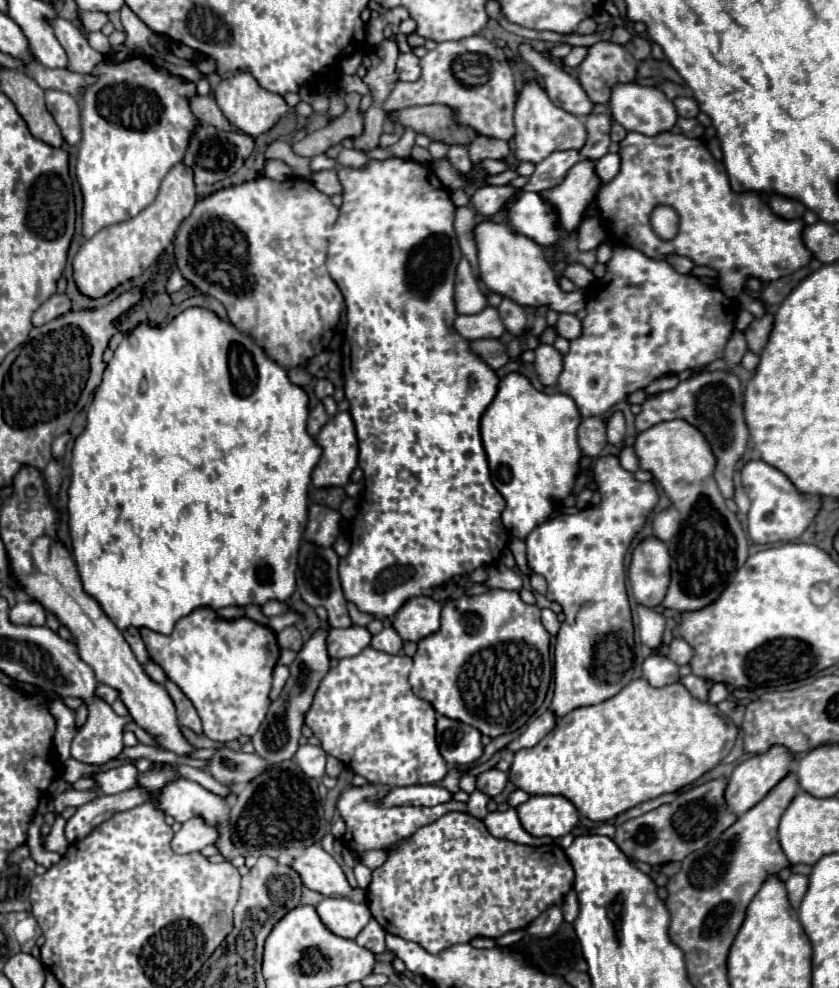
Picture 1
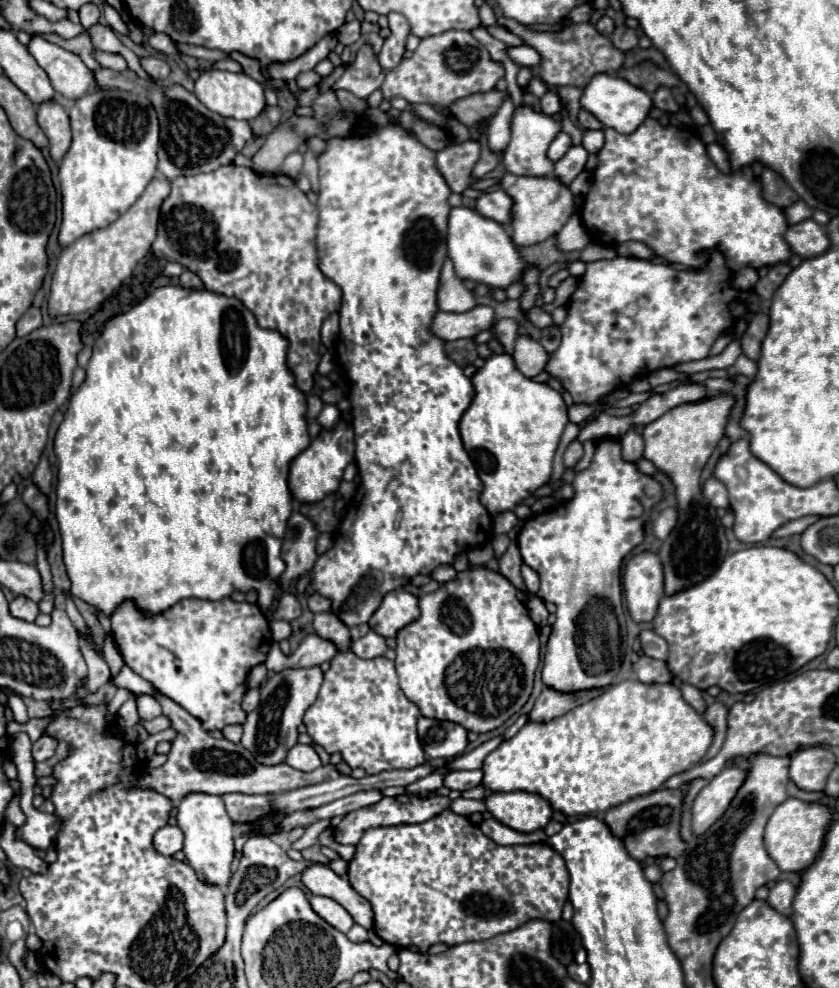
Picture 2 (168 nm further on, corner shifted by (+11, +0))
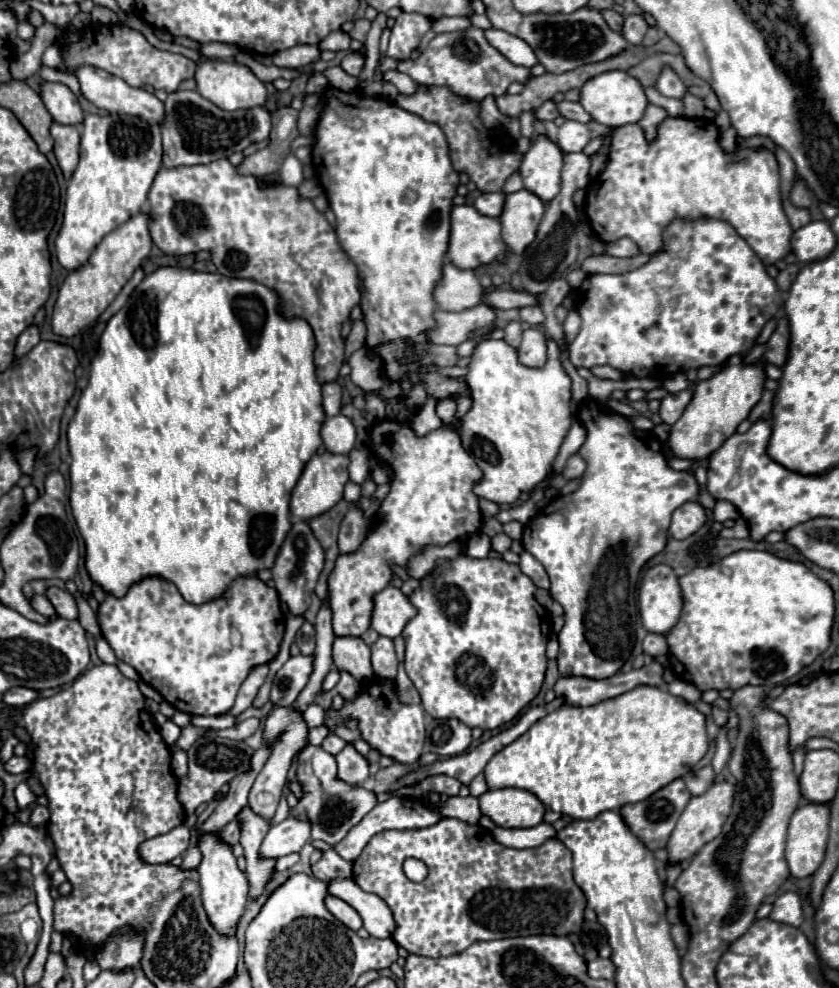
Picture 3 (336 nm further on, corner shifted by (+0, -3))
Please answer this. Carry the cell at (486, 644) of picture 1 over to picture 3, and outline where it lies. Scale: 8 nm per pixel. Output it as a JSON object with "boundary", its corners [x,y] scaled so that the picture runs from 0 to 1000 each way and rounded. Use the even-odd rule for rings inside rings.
{"boundary":[[[547,561],[542,567],[521,567],[516,579],[509,581],[504,587],[499,587],[499,595],[487,603],[490,611],[497,615],[497,621],[485,630],[478,644],[483,644],[483,652],[485,652],[485,658],[483,658],[485,684],[495,692],[495,696],[502,704],[502,713],[504,713],[504,717],[511,725],[516,725],[516,727],[545,727],[561,737],[588,739],[588,737],[595,737],[595,735],[609,731],[640,704],[640,700],[647,692],[650,676],[652,676],[650,654],[652,654],[652,646],[654,646],[657,623],[638,607],[638,597],[640,597],[640,593],[635,591],[635,587],[628,581],[623,581],[616,571],[607,571],[607,569],[602,569],[600,565],[592,565],[592,563],[569,567],[569,565],[561,565],[557,561]]]}

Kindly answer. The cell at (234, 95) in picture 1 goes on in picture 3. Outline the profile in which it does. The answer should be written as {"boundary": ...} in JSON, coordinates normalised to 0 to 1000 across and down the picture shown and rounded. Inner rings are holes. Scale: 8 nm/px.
{"boundary":[[[242,61],[232,73],[235,93],[242,95],[249,103],[261,107],[263,111],[285,111],[285,109],[302,109],[313,107],[318,101],[318,91],[313,83],[290,65],[285,63],[266,63],[266,61]]]}

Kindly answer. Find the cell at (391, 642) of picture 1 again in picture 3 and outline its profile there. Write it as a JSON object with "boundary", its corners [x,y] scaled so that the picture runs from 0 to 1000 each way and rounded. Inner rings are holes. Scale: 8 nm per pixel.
{"boundary":[[[454,644],[442,654],[442,672],[445,672],[445,678],[452,686],[471,686],[473,684],[476,670],[473,670],[466,646]]]}

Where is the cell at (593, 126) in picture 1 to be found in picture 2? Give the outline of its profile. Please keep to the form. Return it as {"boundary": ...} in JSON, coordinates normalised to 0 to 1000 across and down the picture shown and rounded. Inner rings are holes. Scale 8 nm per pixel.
{"boundary":[[[682,147],[677,155],[660,167],[660,177],[677,187],[691,173],[696,173],[698,163],[701,163],[701,153],[694,147]]]}

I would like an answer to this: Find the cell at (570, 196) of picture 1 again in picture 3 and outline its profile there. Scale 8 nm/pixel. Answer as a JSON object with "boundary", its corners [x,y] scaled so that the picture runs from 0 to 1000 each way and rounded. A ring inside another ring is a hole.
{"boundary":[[[628,192],[604,196],[602,202],[604,204],[600,206],[600,213],[595,217],[600,245],[607,255],[621,257],[638,243],[650,206]]]}

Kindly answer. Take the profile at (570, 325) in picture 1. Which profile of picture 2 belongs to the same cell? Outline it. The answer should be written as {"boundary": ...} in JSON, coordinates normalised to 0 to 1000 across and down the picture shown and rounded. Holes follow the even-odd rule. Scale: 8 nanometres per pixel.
{"boundary":[[[636,311],[636,313],[629,315],[629,323],[632,323],[641,333],[648,333],[648,331],[658,331],[658,329],[660,329],[658,319],[651,317],[648,313],[641,313],[641,311]]]}

